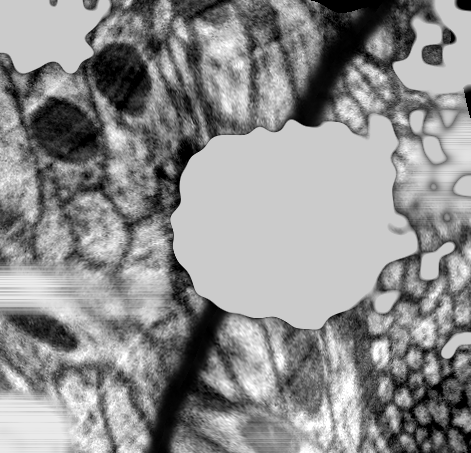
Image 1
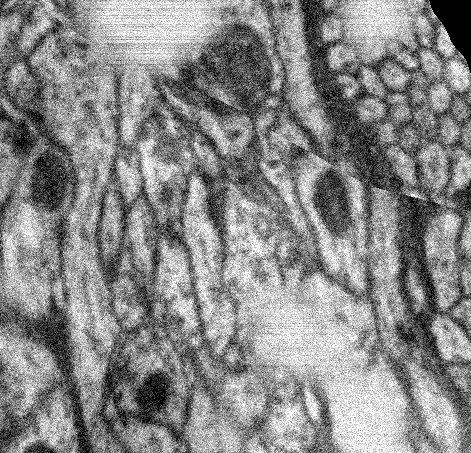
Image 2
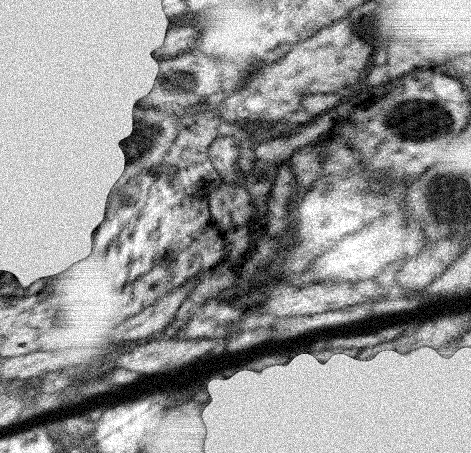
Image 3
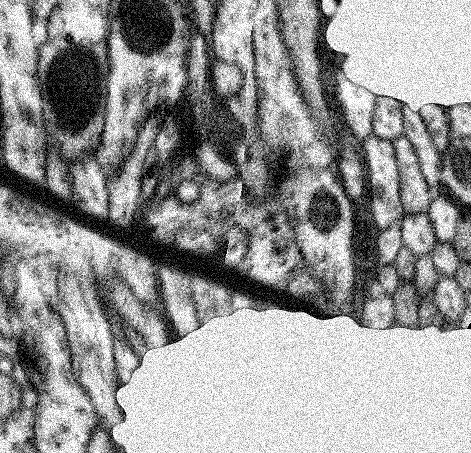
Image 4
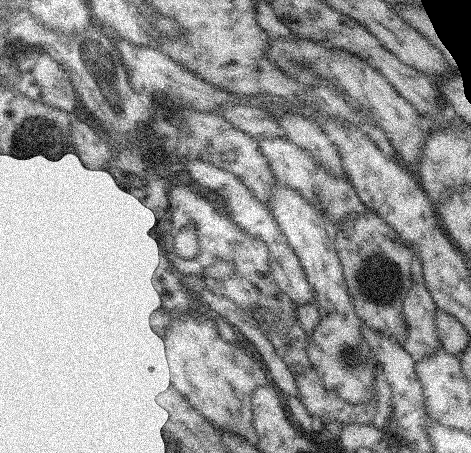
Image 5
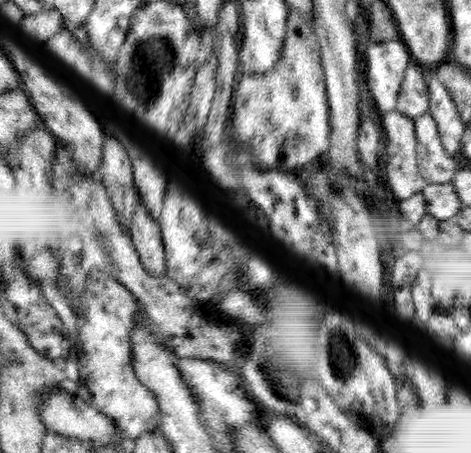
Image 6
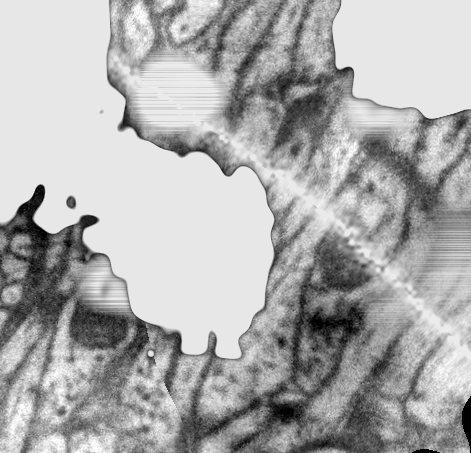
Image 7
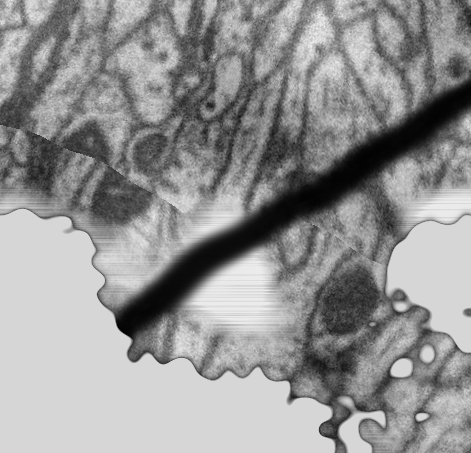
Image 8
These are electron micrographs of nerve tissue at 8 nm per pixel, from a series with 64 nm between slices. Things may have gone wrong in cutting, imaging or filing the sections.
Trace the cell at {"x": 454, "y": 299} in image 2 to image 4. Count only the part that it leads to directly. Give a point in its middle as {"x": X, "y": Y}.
{"x": 383, "y": 186}

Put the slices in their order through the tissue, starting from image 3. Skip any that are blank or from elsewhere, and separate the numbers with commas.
3, 4, 1, 6, 5, 2, 8, 7

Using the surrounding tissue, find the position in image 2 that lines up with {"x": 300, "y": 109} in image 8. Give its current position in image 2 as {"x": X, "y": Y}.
{"x": 184, "y": 359}

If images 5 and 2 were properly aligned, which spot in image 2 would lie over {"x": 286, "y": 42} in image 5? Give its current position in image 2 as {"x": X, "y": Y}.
{"x": 38, "y": 162}

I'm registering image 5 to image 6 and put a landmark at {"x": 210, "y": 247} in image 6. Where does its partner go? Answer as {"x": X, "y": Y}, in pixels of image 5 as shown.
{"x": 206, "y": 151}

